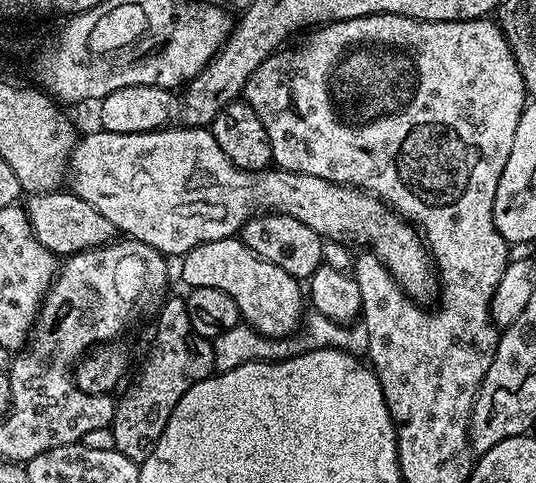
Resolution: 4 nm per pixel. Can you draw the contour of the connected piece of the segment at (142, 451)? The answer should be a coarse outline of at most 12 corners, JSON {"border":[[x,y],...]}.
{"border":[[172,296],[116,400],[116,451],[138,465],[174,406],[214,372],[209,337]]}

